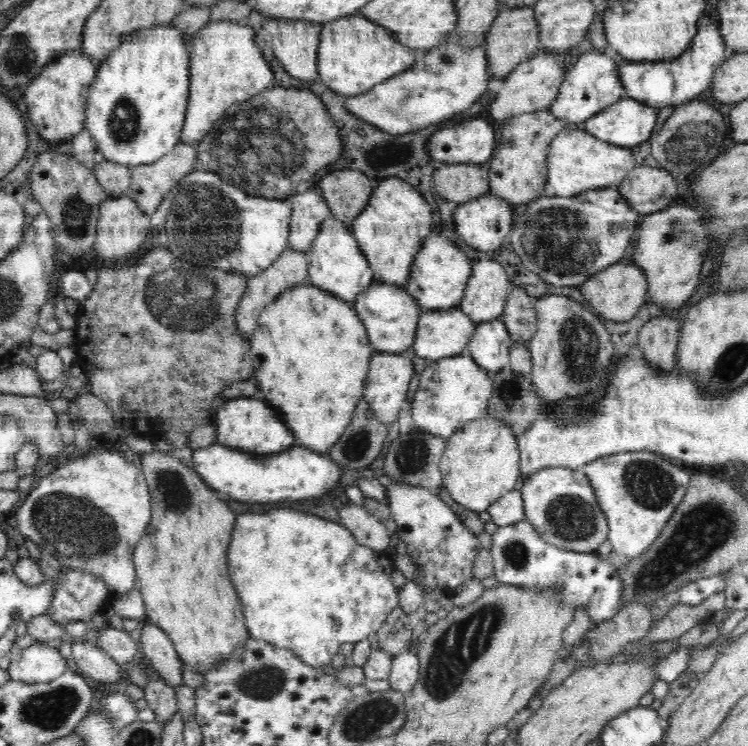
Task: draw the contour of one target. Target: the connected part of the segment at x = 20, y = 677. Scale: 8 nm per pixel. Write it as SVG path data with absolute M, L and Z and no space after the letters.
M32 642L31 646L11 652L9 656L10 679L23 683L47 683L72 667L71 661L64 659L58 649L44 643Z

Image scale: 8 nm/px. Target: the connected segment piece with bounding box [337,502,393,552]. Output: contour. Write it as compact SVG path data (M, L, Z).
M347 503L338 510L340 524L344 525L360 545L382 552L389 546L390 534L386 531L384 522L370 514L362 505Z

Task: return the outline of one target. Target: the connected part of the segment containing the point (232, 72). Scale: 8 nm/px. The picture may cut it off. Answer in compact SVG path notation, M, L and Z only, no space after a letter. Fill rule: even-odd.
M210 21L193 34L190 54L190 94L180 141L199 143L224 112L258 92L274 87L274 74L255 45L254 29L245 22Z

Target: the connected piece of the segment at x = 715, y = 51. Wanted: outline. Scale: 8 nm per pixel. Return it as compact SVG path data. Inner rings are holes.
M710 8L697 20L697 33L690 44L690 52L684 52L672 60L650 64L650 62L634 62L619 66L622 87L630 98L636 98L644 105L661 109L670 104L686 104L697 98L704 90L711 88L714 74L728 58L726 44L722 38L718 19Z

